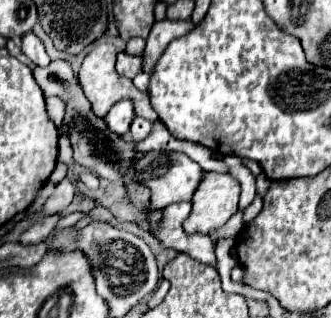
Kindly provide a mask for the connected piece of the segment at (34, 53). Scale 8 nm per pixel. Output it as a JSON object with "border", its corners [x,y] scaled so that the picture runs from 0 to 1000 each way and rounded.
{"border":[[[94,97],[94,104],[76,104],[69,110],[69,142],[63,142],[69,167],[106,198],[106,204],[124,204],[124,211],[142,211],[154,198],[142,160],[136,160],[136,142],[124,135],[124,123]]]}

